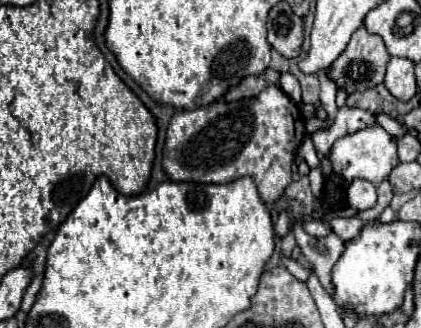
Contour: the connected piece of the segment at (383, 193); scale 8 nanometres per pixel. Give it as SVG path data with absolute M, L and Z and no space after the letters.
M386 179L386 181L382 181L382 183L378 185L378 203L376 203L376 207L374 207L374 209L368 209L366 215L364 215L364 211L358 213L358 217L360 217L360 219L376 219L376 217L384 211L384 207L390 205L390 201L392 201L392 185L390 185L390 181Z

